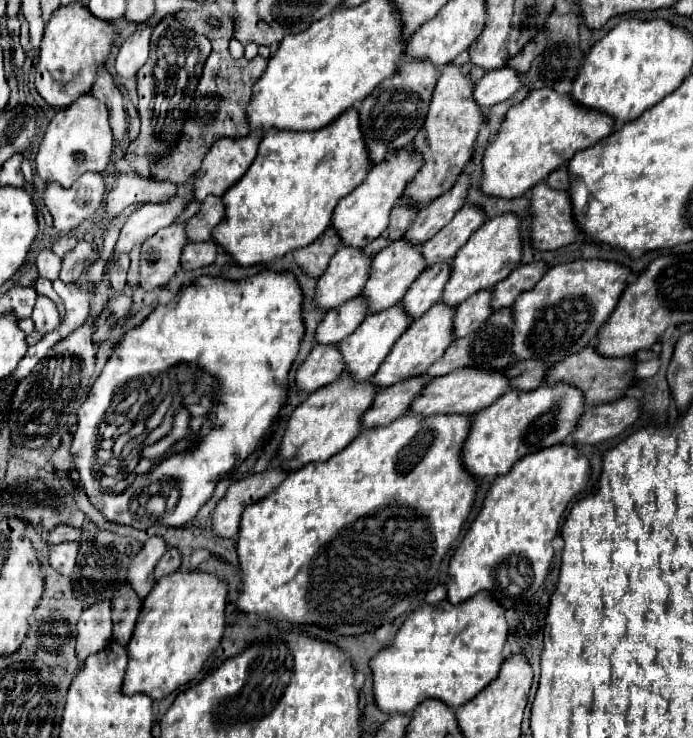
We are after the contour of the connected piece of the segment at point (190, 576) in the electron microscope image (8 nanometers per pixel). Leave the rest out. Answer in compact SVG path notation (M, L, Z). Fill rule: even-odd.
M175 571L159 579L143 601L133 637L127 643L129 663L121 687L123 693L145 693L153 701L161 701L191 683L223 637L225 599L227 583L209 573Z

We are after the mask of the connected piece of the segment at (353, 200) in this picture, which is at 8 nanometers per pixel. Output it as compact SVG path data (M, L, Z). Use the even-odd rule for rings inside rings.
M409 147L409 149L397 151L395 155L391 155L391 159L387 159L387 163L373 167L369 171L369 175L365 177L365 181L359 187L355 187L355 191L351 191L351 195L343 197L333 211L331 227L337 231L341 245L353 247L353 249L359 249L359 247L363 249L373 239L377 239L389 223L391 209L401 199L407 183L415 177L415 173L419 171L421 165L423 165L423 161Z

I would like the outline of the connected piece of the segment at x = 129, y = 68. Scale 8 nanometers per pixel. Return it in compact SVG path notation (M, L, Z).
M149 27L135 31L131 37L125 39L125 43L119 49L119 55L115 59L115 71L123 79L131 79L137 75L137 71L143 67L149 55L149 37L151 37Z

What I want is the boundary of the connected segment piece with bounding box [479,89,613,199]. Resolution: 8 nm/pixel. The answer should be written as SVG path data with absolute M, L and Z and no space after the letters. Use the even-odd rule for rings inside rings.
M551 89L531 91L521 103L509 107L495 141L485 149L479 189L489 197L521 197L551 171L565 165L577 151L599 143L611 131L613 127L603 115L583 115L583 111L575 111L567 95L559 95Z

